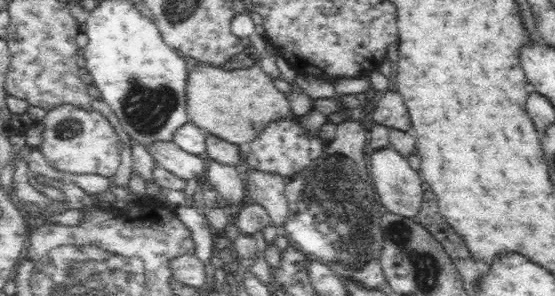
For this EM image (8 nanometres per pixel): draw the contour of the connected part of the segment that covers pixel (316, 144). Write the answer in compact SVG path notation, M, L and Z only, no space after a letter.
M280 120L280 122L268 124L246 148L247 162L245 166L261 170L264 173L290 176L294 172L300 172L300 170L310 167L310 162L323 153L324 144L318 136L308 138L296 120L292 120L292 122Z

